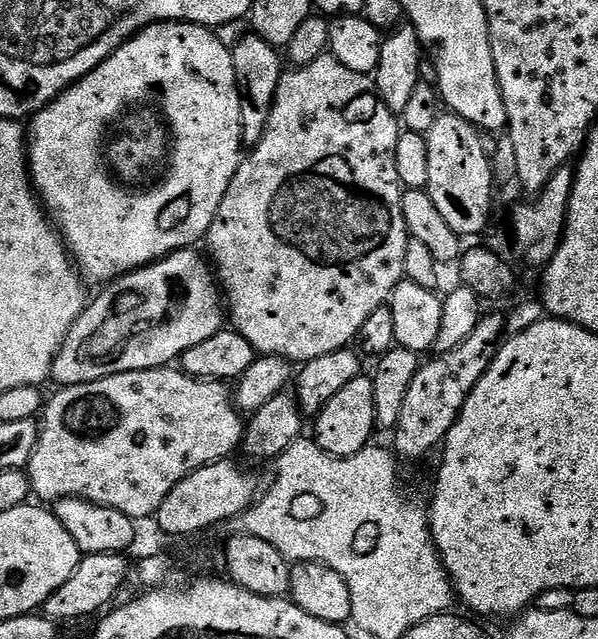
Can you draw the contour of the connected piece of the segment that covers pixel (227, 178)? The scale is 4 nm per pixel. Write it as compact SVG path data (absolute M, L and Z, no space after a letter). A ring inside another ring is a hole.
M159 22L150 25L149 28L143 28L138 36L140 46L128 50L129 45L127 43L121 44L100 66L93 68L83 80L77 80L77 82L71 84L63 95L52 101L51 104L46 105L41 112L33 117L32 123L34 125L28 128L28 167L30 169L30 179L39 200L42 201L43 208L46 209L54 227L58 229L71 257L76 261L79 273L87 281L95 280L98 286L102 286L107 282L117 280L119 276L125 276L126 273L134 271L135 268L142 268L145 264L153 264L155 260L160 260L163 256L171 256L174 252L178 252L182 248L194 248L197 245L197 240L199 243L205 237L206 231L208 231L212 226L212 222L217 218L218 211L220 210L220 202L224 198L224 194L228 190L228 186L244 158L244 145L242 143L242 127L240 126L240 94L238 93L238 83L236 82L236 70L232 66L232 51L228 47L228 44L225 44L222 40L217 40L214 35L215 33L211 29L201 24L188 24L185 22ZM142 108L159 108L162 111L162 116L146 116L142 120Z

